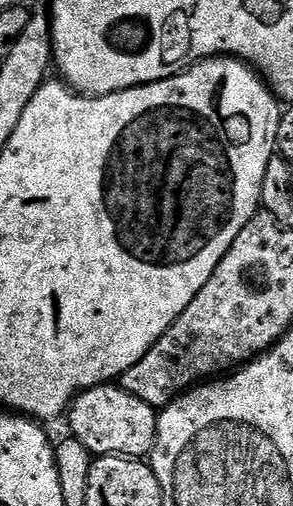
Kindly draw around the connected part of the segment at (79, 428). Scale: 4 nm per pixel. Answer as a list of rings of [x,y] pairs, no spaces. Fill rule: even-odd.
[[[119,383],[96,385],[93,389],[88,389],[75,397],[66,414],[67,421],[69,427],[72,428],[69,429],[71,436],[96,457],[147,458],[151,454],[158,435],[158,410],[150,407],[150,403],[142,403],[142,399],[130,395],[130,391],[126,391]]]

